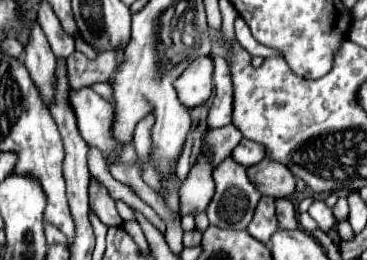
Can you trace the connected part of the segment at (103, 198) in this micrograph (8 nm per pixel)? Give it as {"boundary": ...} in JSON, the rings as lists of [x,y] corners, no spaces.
{"boundary":[[[94,177],[90,179],[90,207],[92,211],[100,217],[100,221],[106,225],[106,227],[118,227],[122,225],[122,219],[114,207],[114,199],[108,195],[106,187],[102,187]]]}

